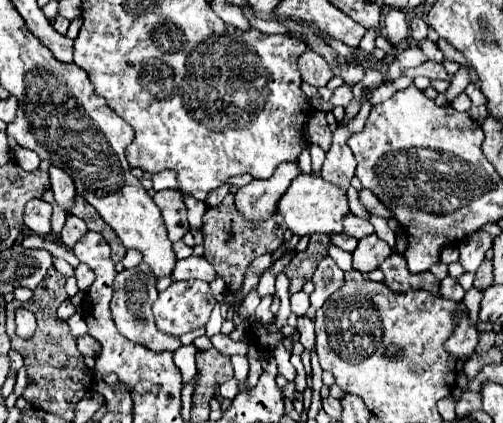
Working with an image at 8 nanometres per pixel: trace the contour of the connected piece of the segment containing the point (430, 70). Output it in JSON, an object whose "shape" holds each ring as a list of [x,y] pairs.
{"shape":[[[427,60],[421,68],[409,68],[409,70],[405,70],[403,74],[405,74],[405,76],[411,76],[411,78],[427,76],[429,80],[433,80],[433,78],[447,80],[447,82],[453,80],[453,74],[447,74],[447,70],[443,68],[443,64],[437,64],[437,62],[433,62],[433,60]]]}

